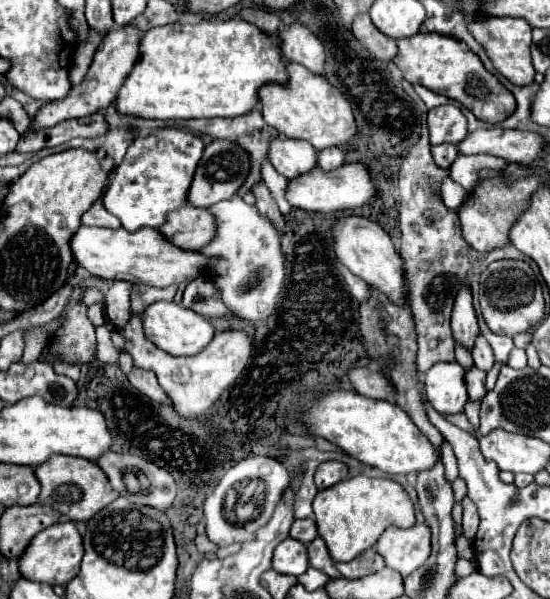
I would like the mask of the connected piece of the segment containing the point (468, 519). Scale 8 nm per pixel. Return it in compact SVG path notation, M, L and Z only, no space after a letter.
M465 497L463 499L463 535L473 541L475 537L475 531L477 531L477 525L479 525L479 515L477 515L477 507L475 503Z

